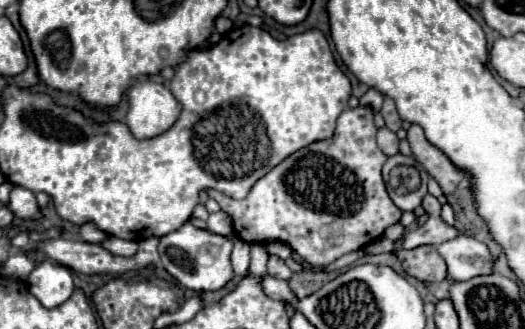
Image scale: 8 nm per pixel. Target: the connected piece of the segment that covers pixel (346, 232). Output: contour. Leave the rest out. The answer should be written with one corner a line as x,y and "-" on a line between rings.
358,106
358,108
348,108
338,116
336,132
332,138
312,142
310,146
304,146
298,152
284,158
278,166
274,166
266,176
262,176
252,186
246,198
234,200
212,188
208,188
206,194
214,198
220,204
220,208
232,218
234,234
240,240
250,244
256,244
256,242
266,244
272,240
286,242
308,264
324,266
334,262
342,254
360,250
370,242
378,240
388,226
400,220
402,210
390,200
382,180
384,162
386,162
386,154
376,146
374,112
366,106

